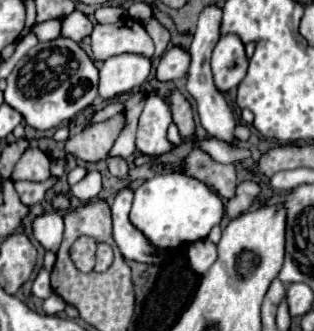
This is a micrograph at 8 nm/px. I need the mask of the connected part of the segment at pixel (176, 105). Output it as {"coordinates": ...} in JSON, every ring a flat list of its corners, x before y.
{"coordinates":[[173,92,169,96,169,108,171,108,171,114,173,114,173,122,179,126,181,136,191,136,195,132,195,122,193,122,191,106,183,98,183,94]]}

